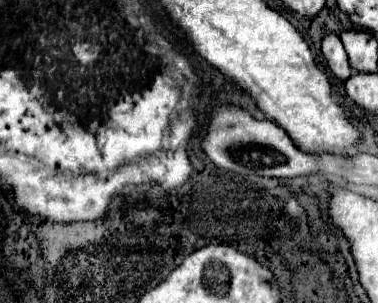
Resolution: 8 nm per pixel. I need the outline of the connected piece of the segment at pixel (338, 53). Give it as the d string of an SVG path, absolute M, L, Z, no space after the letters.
M327 32L325 38L323 38L323 42L321 42L321 50L323 50L323 56L329 62L331 72L337 78L347 80L351 76L351 66L349 66L349 58L345 54L345 48L341 46L339 36L333 34L333 32Z

